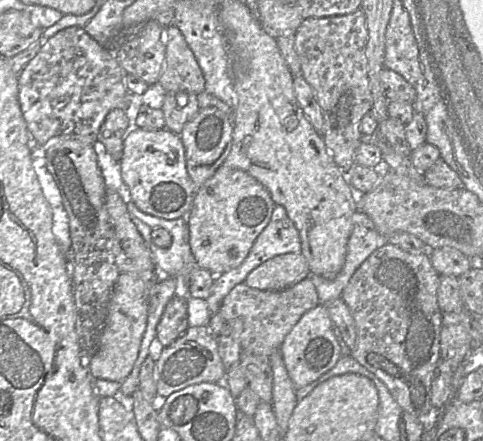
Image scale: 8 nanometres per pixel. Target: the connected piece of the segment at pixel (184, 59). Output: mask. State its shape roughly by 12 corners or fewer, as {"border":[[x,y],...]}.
{"border":[[175,25],[166,28],[158,83],[203,92],[202,71]]}

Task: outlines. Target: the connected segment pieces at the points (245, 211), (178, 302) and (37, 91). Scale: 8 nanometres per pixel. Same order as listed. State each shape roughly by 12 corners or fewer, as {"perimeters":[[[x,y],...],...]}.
{"perimeters":[[[220,165],[186,216],[196,265],[238,267],[275,203]],[[187,296],[165,306],[156,338],[165,348],[187,328]],[[84,28],[49,38],[18,74],[31,139],[93,144],[131,93]]]}

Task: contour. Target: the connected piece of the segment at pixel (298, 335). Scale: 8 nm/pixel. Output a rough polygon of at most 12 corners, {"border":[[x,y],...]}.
{"border":[[326,306],[304,313],[280,352],[296,390],[341,356]]}

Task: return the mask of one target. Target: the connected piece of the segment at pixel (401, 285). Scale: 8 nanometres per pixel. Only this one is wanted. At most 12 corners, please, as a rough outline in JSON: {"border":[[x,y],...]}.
{"border":[[387,243],[341,295],[351,356],[429,416],[440,276]]}

